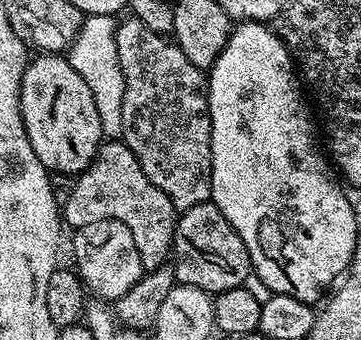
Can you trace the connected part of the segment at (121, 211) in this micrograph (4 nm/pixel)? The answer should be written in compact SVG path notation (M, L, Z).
M107 140L102 143L95 157L89 164L87 170L74 179L71 191L67 194L67 202L62 203L61 218L64 223L67 222L71 228L78 228L85 224L97 224L97 220L121 220L129 232L133 232L133 240L137 243L137 252L141 252L141 264L144 271L156 270L162 266L168 265L169 255L172 253L175 245L175 223L177 221L177 211L175 205L169 200L149 176L141 168L137 156L121 140Z

